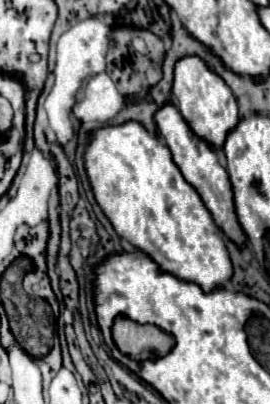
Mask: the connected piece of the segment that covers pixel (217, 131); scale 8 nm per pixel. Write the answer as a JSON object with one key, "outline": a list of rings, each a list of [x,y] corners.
{"outline":[[[183,57],[175,65],[173,97],[179,113],[189,123],[191,131],[215,151],[223,149],[223,137],[227,137],[227,133],[231,133],[231,129],[235,129],[235,125],[239,123],[237,101],[225,81],[211,73],[199,57]]]}

